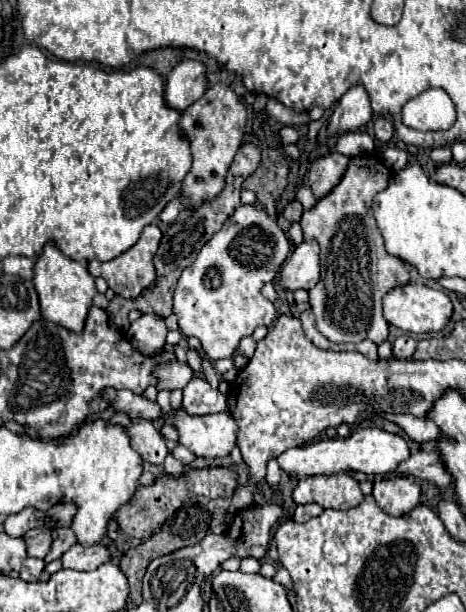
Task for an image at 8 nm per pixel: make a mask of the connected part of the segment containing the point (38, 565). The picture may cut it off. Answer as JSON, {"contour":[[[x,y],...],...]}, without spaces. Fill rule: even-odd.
{"contour":[[[27,558],[23,562],[23,568],[21,568],[21,578],[25,582],[35,582],[39,578],[39,574],[41,574],[43,568],[45,568],[43,560],[39,560],[39,558]]]}

